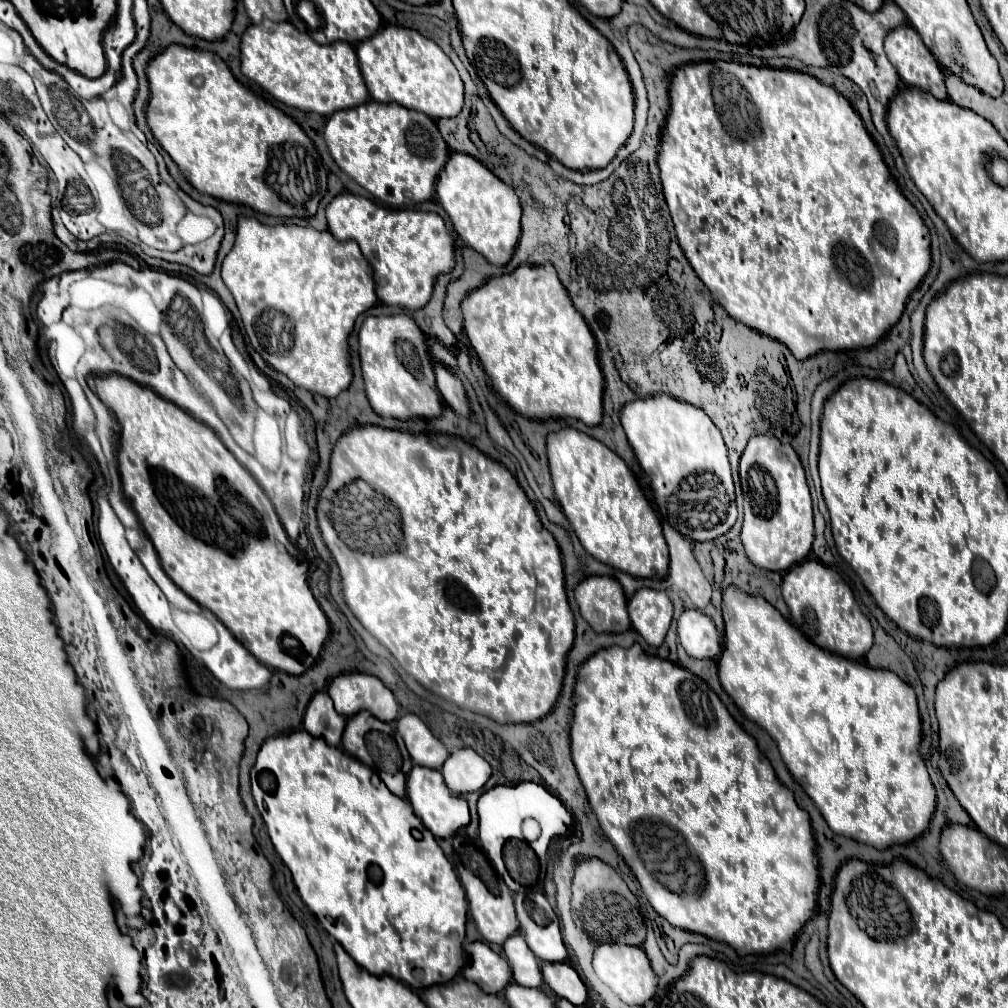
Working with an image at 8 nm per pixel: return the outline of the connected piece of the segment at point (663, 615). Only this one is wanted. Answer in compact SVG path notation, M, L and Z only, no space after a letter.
M640 588L628 602L628 612L630 612L630 622L634 630L640 632L640 636L650 644L650 646L660 646L664 642L664 636L670 628L672 622L672 602L666 592L662 590L652 590L652 588Z

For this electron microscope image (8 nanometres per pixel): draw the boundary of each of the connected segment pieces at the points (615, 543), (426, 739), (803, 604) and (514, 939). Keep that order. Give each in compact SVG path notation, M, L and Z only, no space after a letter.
M574 428L548 434L546 454L556 500L586 552L634 578L666 578L668 546L660 522L624 460Z
M404 714L396 722L396 728L414 764L434 770L442 768L442 764L448 758L448 750L416 714Z
M806 560L792 566L784 576L782 596L798 630L802 630L802 634L816 646L852 660L866 656L866 652L872 648L874 630L870 620L862 614L850 586L842 580L842 576L822 562Z
M516 932L504 942L504 954L506 960L512 968L512 980L516 984L528 986L528 988L538 988L542 984L542 974L540 974L540 962L524 942L524 938Z

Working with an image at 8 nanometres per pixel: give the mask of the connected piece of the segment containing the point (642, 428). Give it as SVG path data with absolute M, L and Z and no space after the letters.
M656 394L628 402L620 422L638 464L652 482L654 502L660 516L692 542L708 542L726 534L738 514L728 450L720 430L696 406L668 394Z

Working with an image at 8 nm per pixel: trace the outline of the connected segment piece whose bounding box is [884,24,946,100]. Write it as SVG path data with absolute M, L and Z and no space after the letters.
M902 24L896 30L890 30L884 38L884 52L888 56L888 60L894 64L894 68L898 70L900 78L908 84L908 86L916 86L922 88L926 92L930 92L932 96L946 100L946 86L944 86L944 74L940 70L940 64L936 62L936 58L930 54L930 50L924 46L920 34L910 26L910 24Z

